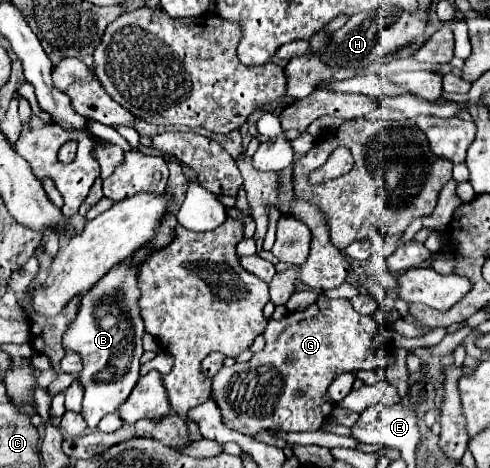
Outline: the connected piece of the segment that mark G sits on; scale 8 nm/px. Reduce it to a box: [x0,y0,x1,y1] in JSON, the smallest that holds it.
[212,294,387,437]

